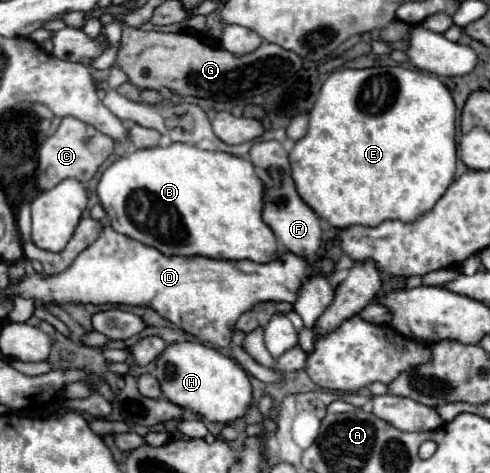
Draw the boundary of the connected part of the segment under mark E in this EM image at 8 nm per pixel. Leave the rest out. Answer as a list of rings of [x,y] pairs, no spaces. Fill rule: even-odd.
[[[377,66],[377,68],[365,68],[365,70],[339,70],[329,74],[329,78],[323,82],[319,100],[311,110],[309,116],[309,130],[303,138],[295,142],[295,148],[289,154],[291,160],[291,176],[295,180],[297,192],[301,200],[325,222],[329,222],[333,228],[349,228],[349,226],[379,226],[385,220],[401,220],[401,222],[413,222],[417,214],[425,214],[425,210],[431,210],[435,202],[445,194],[449,184],[453,182],[455,164],[457,164],[457,146],[455,146],[455,102],[445,88],[445,84],[439,82],[437,76],[425,74],[421,70],[409,70],[405,66]]]

